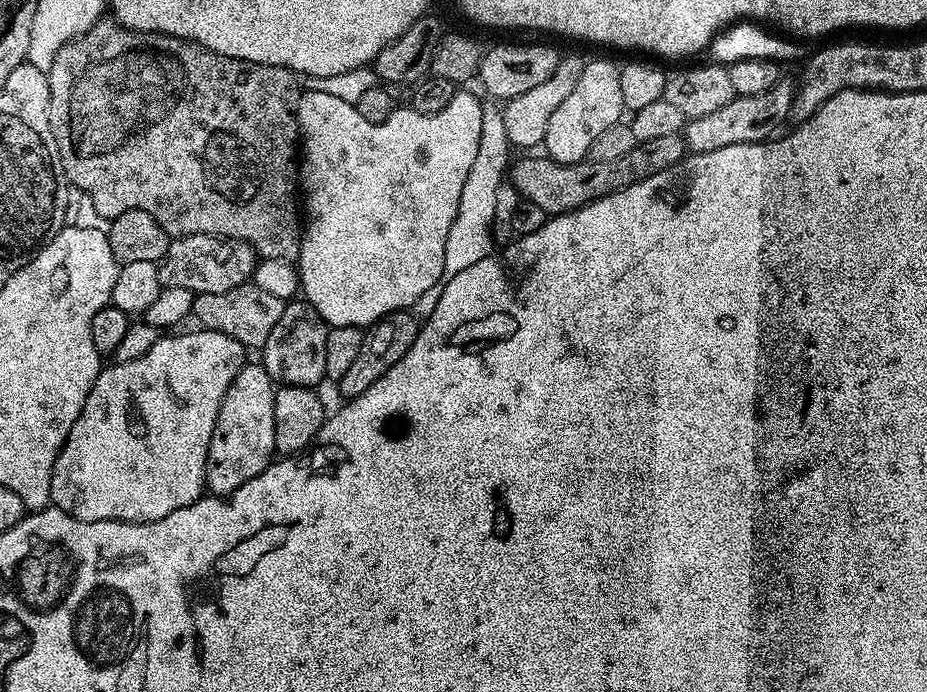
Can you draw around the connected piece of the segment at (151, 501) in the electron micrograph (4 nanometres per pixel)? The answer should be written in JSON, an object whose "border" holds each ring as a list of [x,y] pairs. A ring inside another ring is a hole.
{"border":[[[207,330],[195,331],[184,332],[181,336],[161,335],[154,342],[154,346],[150,346],[150,350],[146,350],[146,354],[142,354],[142,358],[134,358],[130,362],[122,362],[121,364],[112,362],[109,363],[109,368],[108,365],[101,367],[98,378],[86,398],[86,406],[82,406],[82,414],[78,414],[78,422],[74,422],[74,426],[64,443],[64,449],[58,454],[52,467],[50,494],[52,495],[52,504],[55,507],[86,522],[121,520],[127,524],[145,524],[146,522],[154,522],[158,518],[166,518],[166,514],[174,514],[174,510],[182,510],[182,506],[190,506],[194,501],[201,499],[206,488],[204,467],[208,461],[210,438],[214,434],[214,422],[218,418],[218,410],[222,406],[222,398],[226,394],[230,382],[234,382],[234,378],[246,363],[246,357],[244,357],[246,349],[243,344],[226,334]]]}

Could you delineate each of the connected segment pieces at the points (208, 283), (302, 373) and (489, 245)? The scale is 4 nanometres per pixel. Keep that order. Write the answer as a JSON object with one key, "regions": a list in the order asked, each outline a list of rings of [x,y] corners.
{"regions":[[[[194,234],[178,236],[169,243],[166,254],[158,262],[163,287],[181,287],[195,294],[222,294],[249,283],[258,257],[249,244],[241,240],[223,240],[221,236]]],[[[296,298],[285,303],[282,318],[278,318],[274,330],[270,330],[270,338],[266,338],[262,349],[263,366],[277,385],[316,388],[319,380],[325,379],[326,334],[329,327],[307,300]]],[[[481,107],[482,136],[478,138],[478,155],[474,157],[474,166],[470,166],[470,174],[466,174],[466,183],[462,187],[462,198],[458,198],[458,214],[454,214],[454,222],[450,226],[450,234],[446,234],[446,258],[444,259],[444,276],[462,274],[474,262],[482,262],[482,258],[493,255],[493,227],[496,194],[506,178],[510,166],[508,151],[510,145],[504,129],[504,113],[499,107]]]]}

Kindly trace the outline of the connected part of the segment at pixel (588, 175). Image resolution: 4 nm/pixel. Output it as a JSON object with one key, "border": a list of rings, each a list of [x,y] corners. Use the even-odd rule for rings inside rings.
{"border":[[[666,134],[662,138],[654,138],[651,142],[637,144],[629,153],[614,158],[613,161],[589,159],[578,164],[560,164],[556,160],[549,160],[544,154],[524,154],[517,164],[515,161],[511,165],[510,184],[520,198],[542,206],[544,212],[572,212],[575,208],[593,204],[598,198],[606,198],[618,190],[626,190],[626,186],[634,186],[674,166],[684,159],[685,155],[684,138],[680,134]]]}

